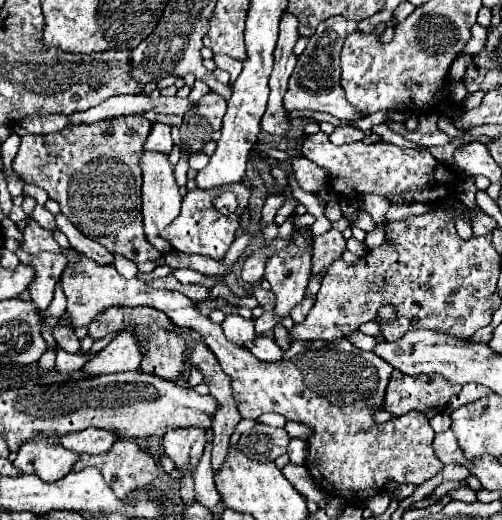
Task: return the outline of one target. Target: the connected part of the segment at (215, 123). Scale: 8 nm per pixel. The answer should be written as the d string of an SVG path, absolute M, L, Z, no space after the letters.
M206 93L198 105L188 113L180 127L182 143L192 151L200 153L202 145L212 141L212 135L222 127L222 117L226 113L226 101L216 93Z

